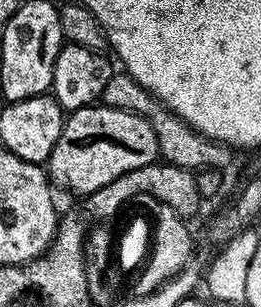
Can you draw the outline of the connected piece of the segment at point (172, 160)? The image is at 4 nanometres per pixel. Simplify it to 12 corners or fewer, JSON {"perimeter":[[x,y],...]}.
{"perimeter":[[116,71],[101,104],[146,118],[161,160],[229,170],[235,150],[197,133],[132,75]]}

